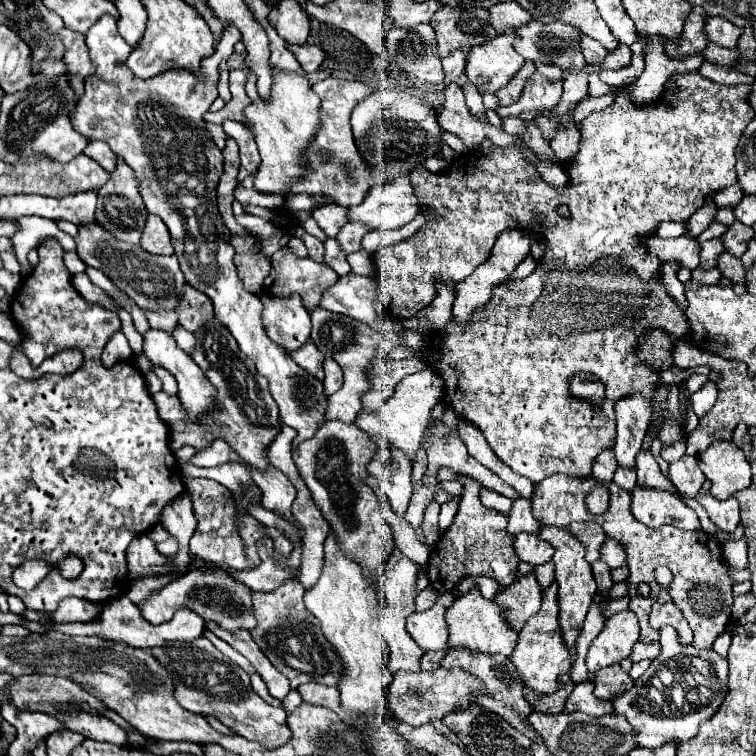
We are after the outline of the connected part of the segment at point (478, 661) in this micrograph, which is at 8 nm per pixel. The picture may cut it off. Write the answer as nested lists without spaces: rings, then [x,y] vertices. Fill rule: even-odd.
[[[449,649],[447,655],[441,661],[441,667],[445,667],[445,669],[463,669],[463,671],[479,677],[483,681],[485,689],[483,689],[483,693],[475,695],[475,701],[483,709],[487,709],[491,713],[497,713],[507,723],[511,723],[515,729],[519,729],[521,733],[531,737],[533,743],[541,741],[541,737],[535,735],[533,727],[527,725],[527,717],[533,709],[531,709],[531,705],[527,703],[527,699],[523,695],[523,685],[519,685],[519,681],[515,681],[515,673],[511,673],[509,657],[507,659],[505,657],[483,657],[483,653],[467,653],[467,651],[459,651],[459,649]]]

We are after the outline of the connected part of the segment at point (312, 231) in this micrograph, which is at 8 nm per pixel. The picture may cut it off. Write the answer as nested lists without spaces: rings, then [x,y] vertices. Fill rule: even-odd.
[[[309,217],[309,219],[303,223],[303,229],[305,229],[305,233],[309,233],[309,235],[317,237],[319,241],[325,241],[325,239],[327,239],[327,235],[321,231],[321,227],[315,223],[315,219],[313,219],[313,217]]]

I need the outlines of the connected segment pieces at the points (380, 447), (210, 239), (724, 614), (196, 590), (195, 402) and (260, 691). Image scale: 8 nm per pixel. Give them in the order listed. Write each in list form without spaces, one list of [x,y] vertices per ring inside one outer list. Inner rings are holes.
[[[427,367],[427,369],[419,371],[419,373],[413,373],[413,375],[405,377],[395,387],[395,393],[389,397],[383,406],[363,407],[363,401],[361,401],[361,413],[359,413],[355,423],[357,423],[359,429],[367,431],[371,439],[377,443],[375,459],[381,461],[383,465],[387,465],[391,461],[389,445],[403,451],[411,461],[415,461],[415,453],[421,447],[423,431],[427,427],[431,411],[441,401],[443,401],[443,379],[439,377],[439,373],[435,373],[433,369]],[[369,409],[379,409],[379,411],[369,411]]]
[[[103,15],[87,31],[87,47],[97,73],[85,79],[85,95],[79,99],[71,121],[75,131],[89,139],[105,141],[133,169],[147,211],[159,215],[171,233],[171,243],[187,283],[211,297],[215,317],[227,325],[231,335],[235,335],[239,349],[255,361],[259,373],[267,377],[271,395],[279,405],[281,421],[299,433],[293,441],[293,445],[297,445],[297,441],[313,437],[323,425],[327,407],[323,383],[315,381],[309,373],[303,373],[287,351],[265,335],[261,323],[263,305],[257,295],[243,289],[237,277],[233,265],[235,249],[229,243],[231,233],[217,211],[217,183],[223,173],[223,153],[213,143],[203,121],[203,115],[217,99],[217,67],[223,57],[233,53],[233,45],[239,39],[239,29],[225,23],[215,53],[203,61],[203,81],[197,81],[187,71],[171,71],[163,73],[163,77],[153,77],[151,81],[139,81],[137,77],[131,77],[131,71],[127,69],[125,61],[131,55],[131,47],[119,35],[115,17]]]
[[[611,483],[611,509],[603,517],[599,517],[597,523],[603,527],[607,537],[617,539],[625,549],[629,569],[629,609],[639,619],[639,640],[645,643],[659,640],[658,632],[649,625],[649,613],[653,601],[659,597],[659,593],[663,593],[663,585],[659,585],[655,579],[655,567],[665,565],[673,573],[673,581],[669,583],[669,597],[683,613],[695,635],[691,645],[695,649],[711,649],[713,641],[727,629],[733,605],[733,581],[727,575],[719,541],[715,541],[715,537],[709,533],[687,533],[683,529],[675,529],[673,525],[663,529],[647,529],[645,525],[635,521],[631,513],[631,493],[615,487],[615,483]]]
[[[189,571],[179,581],[171,581],[163,589],[151,593],[143,603],[139,603],[141,617],[151,625],[161,625],[169,621],[175,615],[175,609],[179,605],[187,605],[189,609],[195,609],[203,619],[213,619],[223,625],[223,629],[253,629],[255,627],[255,615],[251,613],[251,595],[249,587],[243,583],[233,581],[225,573],[201,573],[201,571]]]
[[[149,329],[145,335],[143,335],[143,351],[145,351],[145,357],[153,363],[153,365],[159,365],[159,367],[165,367],[171,375],[175,375],[177,383],[179,383],[179,399],[183,401],[183,407],[189,411],[187,415],[187,421],[177,421],[173,423],[173,431],[185,431],[187,429],[187,423],[197,419],[199,413],[207,413],[207,405],[211,405],[211,397],[215,397],[215,387],[203,377],[201,369],[195,365],[195,361],[181,349],[177,347],[175,339],[161,331],[161,329]]]
[[[251,675],[251,685],[253,685],[253,691],[255,691],[259,697],[263,697],[263,699],[265,699],[269,705],[283,707],[279,699],[275,699],[275,697],[271,697],[271,695],[267,693],[267,687],[265,687],[265,683],[263,683],[263,679],[261,679],[261,677],[257,677],[257,675]]]

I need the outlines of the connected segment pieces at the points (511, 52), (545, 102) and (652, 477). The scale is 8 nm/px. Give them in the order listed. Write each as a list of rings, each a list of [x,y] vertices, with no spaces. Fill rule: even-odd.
[[[507,29],[467,53],[465,75],[479,93],[495,93],[523,67],[523,57],[513,49],[513,31]]]
[[[565,69],[559,81],[551,81],[541,73],[533,73],[525,87],[521,97],[517,99],[517,103],[509,105],[509,107],[497,107],[497,113],[501,117],[509,117],[509,115],[517,115],[521,111],[531,111],[531,109],[553,109],[559,103],[561,97],[561,83],[563,79],[567,79],[573,71]]]
[[[639,451],[639,457],[637,457],[637,485],[639,487],[651,487],[651,489],[663,489],[663,491],[669,491],[675,497],[683,499],[677,493],[677,489],[671,485],[669,477],[665,477],[659,471],[659,465],[653,459],[651,451]]]

